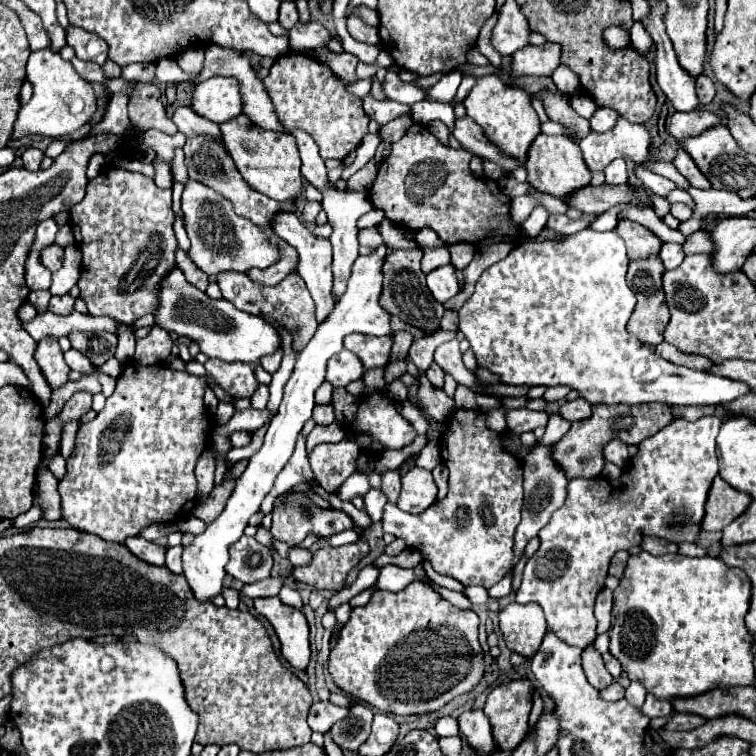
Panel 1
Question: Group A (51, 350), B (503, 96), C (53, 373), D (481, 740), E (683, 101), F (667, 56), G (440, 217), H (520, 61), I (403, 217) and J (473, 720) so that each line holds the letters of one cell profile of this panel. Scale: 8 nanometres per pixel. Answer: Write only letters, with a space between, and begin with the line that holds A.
A C
B
D J
E F
G I
H

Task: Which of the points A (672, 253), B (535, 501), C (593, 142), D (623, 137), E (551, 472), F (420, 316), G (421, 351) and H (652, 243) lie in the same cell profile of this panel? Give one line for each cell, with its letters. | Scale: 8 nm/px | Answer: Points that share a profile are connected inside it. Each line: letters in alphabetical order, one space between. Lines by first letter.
A
B E
C D
F
G
H

